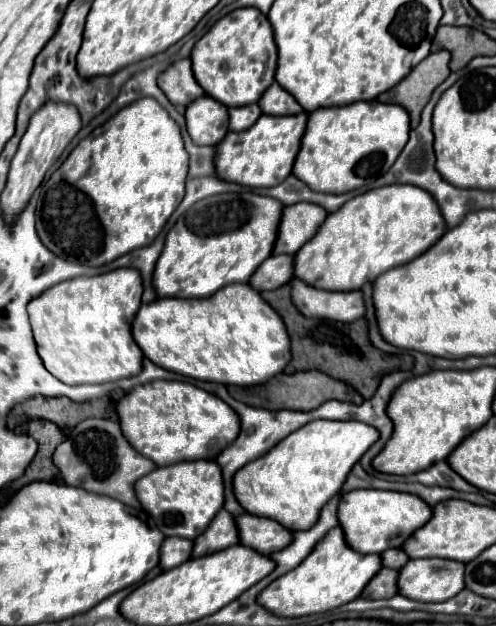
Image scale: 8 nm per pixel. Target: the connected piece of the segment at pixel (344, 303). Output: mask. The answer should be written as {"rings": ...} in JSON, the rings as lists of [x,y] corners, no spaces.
{"rings":[[[299,278],[291,280],[291,296],[299,312],[307,318],[327,318],[337,322],[355,322],[365,316],[365,300],[361,290],[327,292],[307,286]]]}

